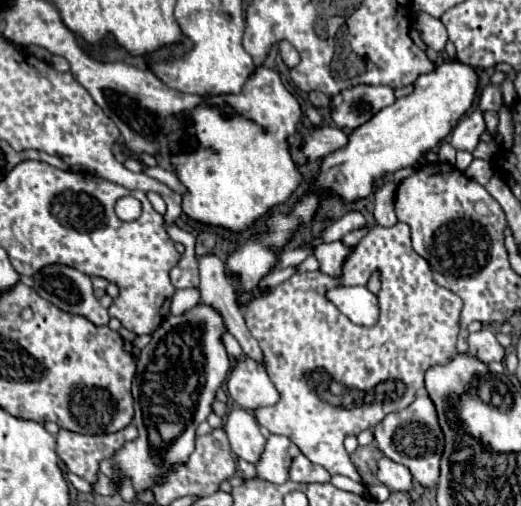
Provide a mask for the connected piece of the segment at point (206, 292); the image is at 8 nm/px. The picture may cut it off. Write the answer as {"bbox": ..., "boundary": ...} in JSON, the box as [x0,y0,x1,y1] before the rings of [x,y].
{"bbox":[198,254,262,364],"boundary":[[[212,254],[200,256],[198,262],[200,262],[200,298],[202,298],[202,302],[208,304],[210,308],[214,308],[222,316],[228,332],[238,340],[244,354],[262,364],[260,346],[244,324],[242,308],[236,302],[234,284],[228,282],[228,278],[226,278],[224,262]]]}

